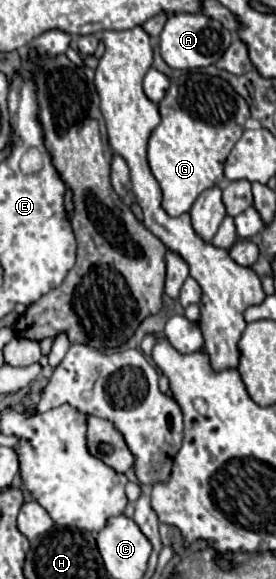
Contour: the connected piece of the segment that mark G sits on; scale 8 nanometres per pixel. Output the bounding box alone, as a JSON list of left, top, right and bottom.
[148,71,250,217]

